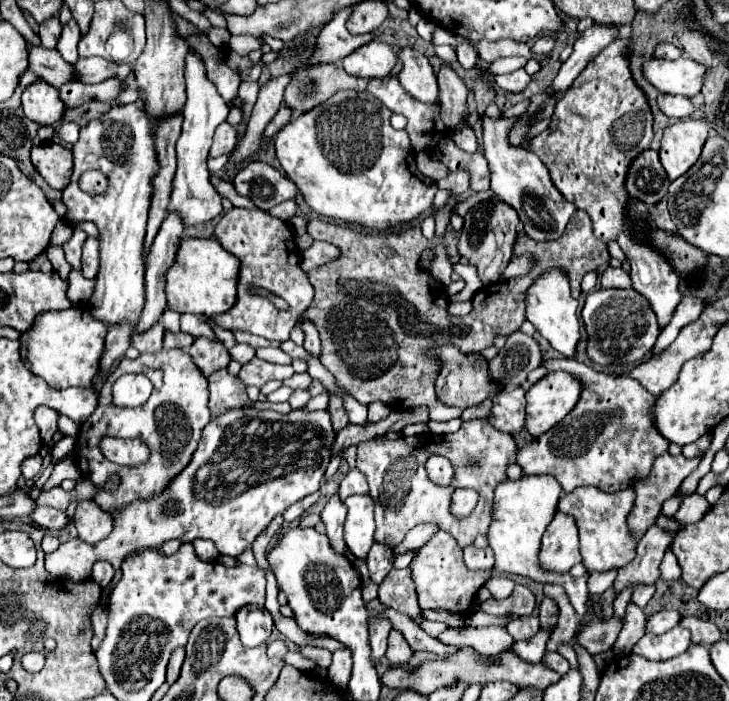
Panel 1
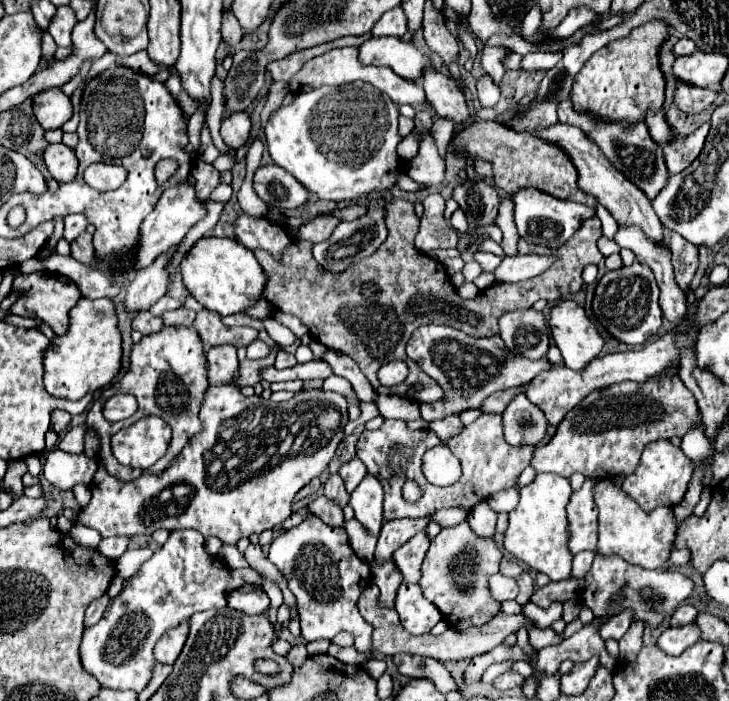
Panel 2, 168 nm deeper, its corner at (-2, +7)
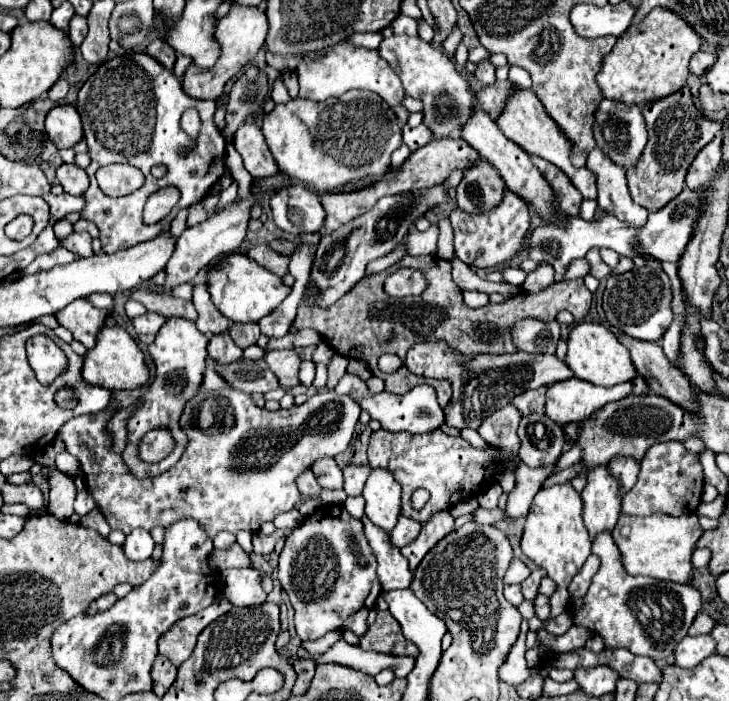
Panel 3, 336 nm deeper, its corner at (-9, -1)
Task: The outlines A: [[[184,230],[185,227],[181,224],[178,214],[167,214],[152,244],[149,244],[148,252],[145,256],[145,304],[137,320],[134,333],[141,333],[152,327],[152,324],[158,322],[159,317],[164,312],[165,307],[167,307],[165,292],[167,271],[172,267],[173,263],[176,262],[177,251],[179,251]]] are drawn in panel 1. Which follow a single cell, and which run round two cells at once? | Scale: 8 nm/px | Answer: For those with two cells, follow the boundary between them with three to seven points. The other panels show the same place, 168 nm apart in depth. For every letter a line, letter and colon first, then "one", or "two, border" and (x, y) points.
A: one

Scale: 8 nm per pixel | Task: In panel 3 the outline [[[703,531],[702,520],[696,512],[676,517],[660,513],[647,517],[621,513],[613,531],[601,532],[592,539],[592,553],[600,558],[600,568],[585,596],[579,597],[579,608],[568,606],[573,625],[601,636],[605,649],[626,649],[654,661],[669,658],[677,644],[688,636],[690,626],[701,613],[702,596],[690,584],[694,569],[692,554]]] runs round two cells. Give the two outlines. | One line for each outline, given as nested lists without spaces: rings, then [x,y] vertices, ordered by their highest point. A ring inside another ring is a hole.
[[[696,512],[676,517],[660,513],[647,517],[621,513],[612,536],[620,550],[622,564],[629,575],[691,584],[694,569],[692,554],[703,531],[702,520],[697,517]]]
[[[612,531],[601,532],[595,539],[592,539],[592,553],[600,558],[600,568],[593,576],[585,596],[579,597],[578,602],[581,601],[579,608],[573,608],[573,605],[568,606],[573,625],[587,628],[592,634],[601,636],[605,649],[626,649],[632,654],[644,656],[654,661],[665,660],[673,655],[677,644],[688,636],[690,626],[692,626],[696,616],[701,613],[702,596],[699,590],[690,584],[629,575],[622,564],[622,556],[614,542]]]

